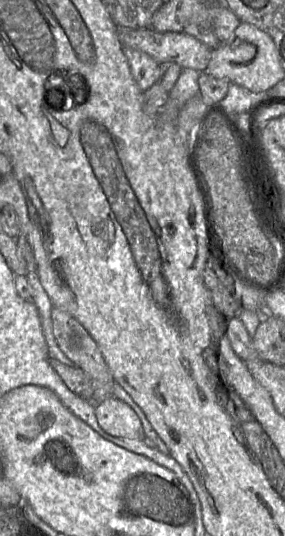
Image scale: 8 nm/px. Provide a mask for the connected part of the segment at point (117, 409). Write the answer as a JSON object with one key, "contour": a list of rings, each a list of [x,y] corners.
{"contour":[[[112,396],[96,405],[95,415],[100,427],[109,435],[144,441],[145,434],[139,417],[120,399]]]}

